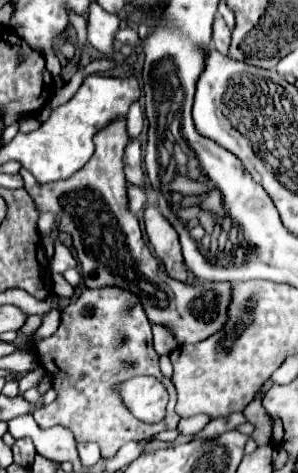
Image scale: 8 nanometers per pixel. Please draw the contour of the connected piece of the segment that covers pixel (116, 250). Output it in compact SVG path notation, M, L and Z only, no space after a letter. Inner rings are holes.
M115 118L95 136L95 154L71 178L39 184L35 176L21 168L25 190L35 202L39 214L53 212L63 220L63 232L69 232L77 258L81 262L81 278L87 288L119 284L135 292L151 322L171 328L179 344L201 342L227 324L231 304L231 282L203 282L189 286L179 280L169 280L157 258L143 242L141 226L135 214L127 208L127 180L123 176L123 152L127 146L127 118Z

